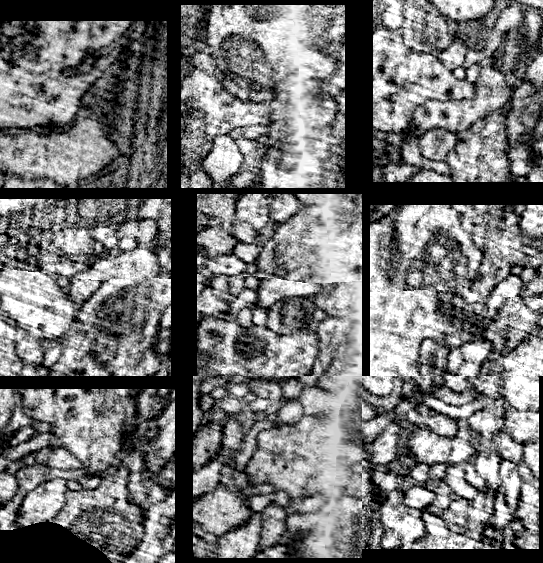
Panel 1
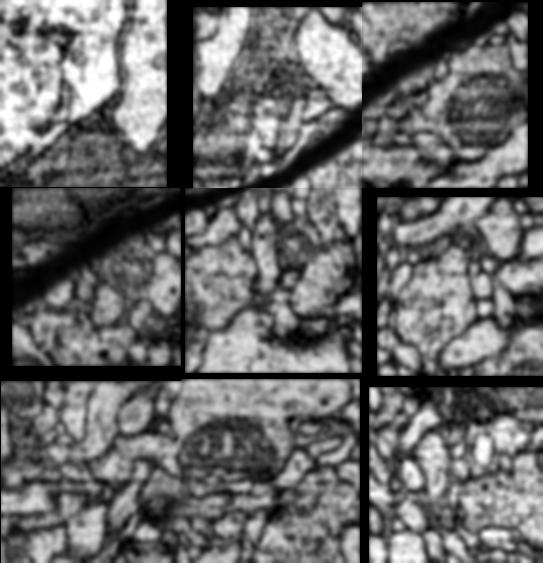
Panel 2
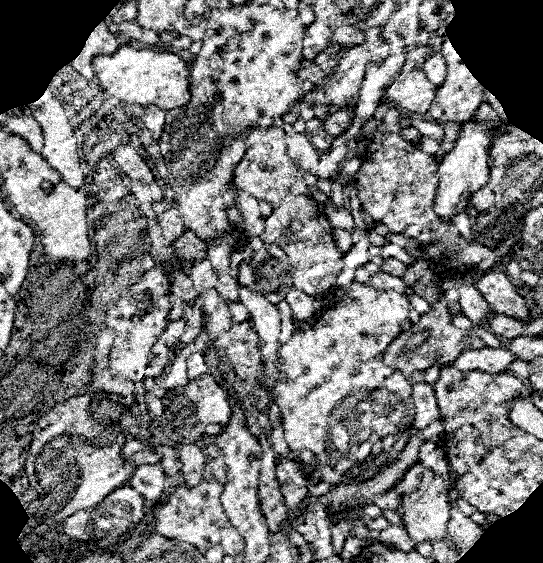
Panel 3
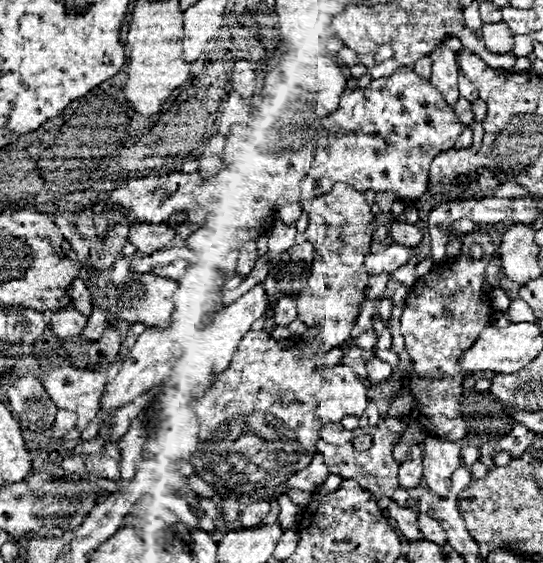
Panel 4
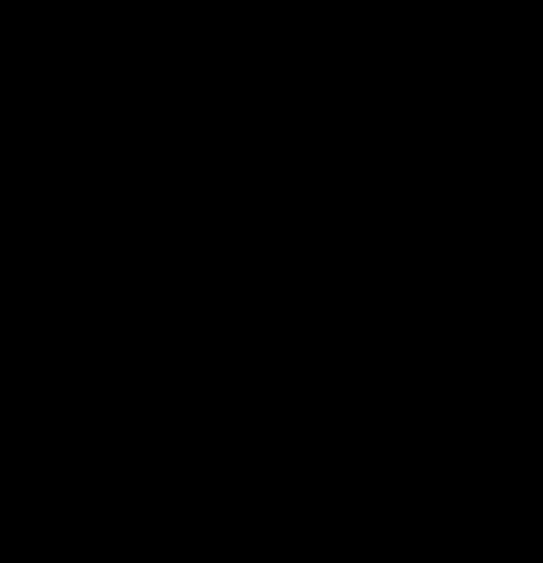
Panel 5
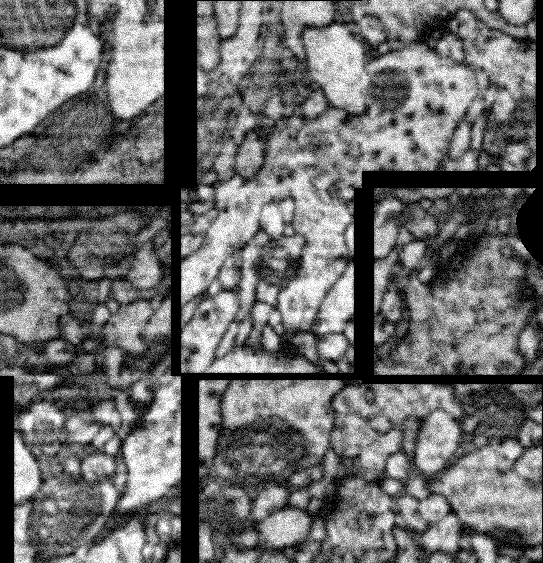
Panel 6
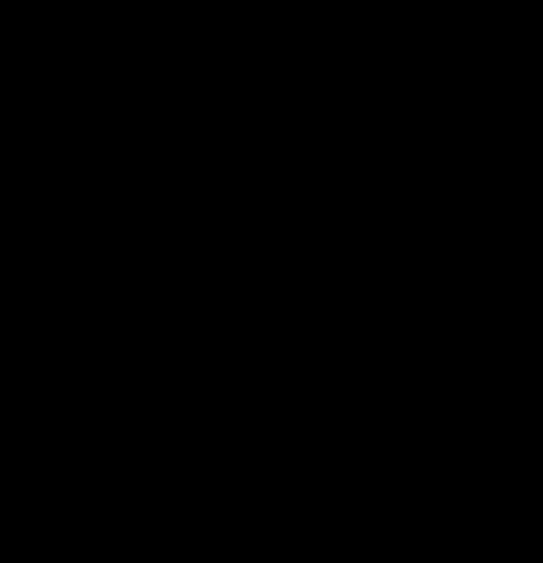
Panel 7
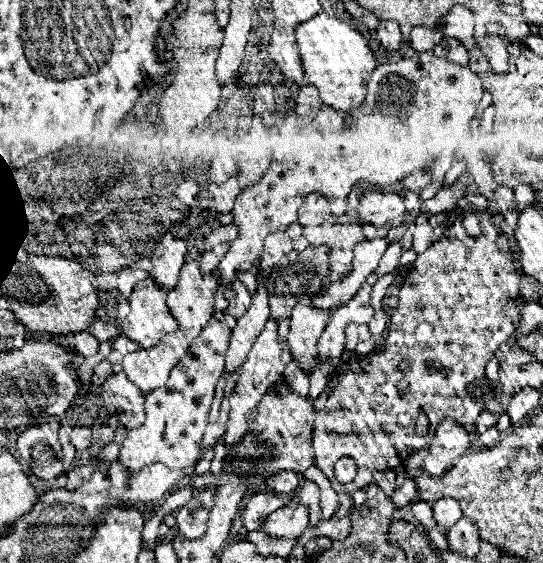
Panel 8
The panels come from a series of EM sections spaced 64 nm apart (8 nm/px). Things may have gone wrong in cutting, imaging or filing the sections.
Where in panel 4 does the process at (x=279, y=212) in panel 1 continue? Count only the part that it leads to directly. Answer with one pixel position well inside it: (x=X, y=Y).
(x=172, y=272)

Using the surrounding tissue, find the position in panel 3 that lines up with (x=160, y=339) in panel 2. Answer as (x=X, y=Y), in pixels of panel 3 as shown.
(x=239, y=445)

